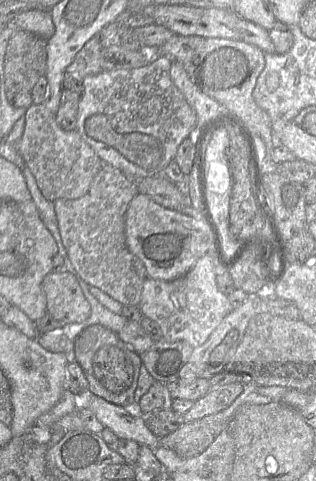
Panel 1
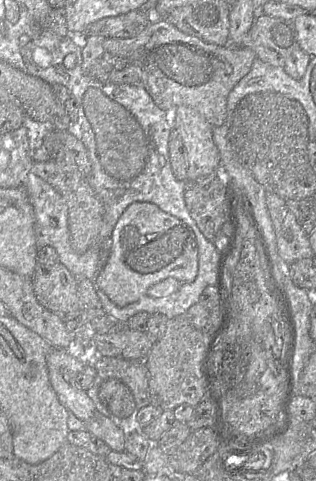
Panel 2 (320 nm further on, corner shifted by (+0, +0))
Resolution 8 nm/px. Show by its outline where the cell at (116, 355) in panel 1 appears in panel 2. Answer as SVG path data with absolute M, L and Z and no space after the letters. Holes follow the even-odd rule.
M97 371L93 385L99 392L99 397L112 415L119 419L129 418L136 409L136 402L130 388L117 378L109 378L101 384Z

